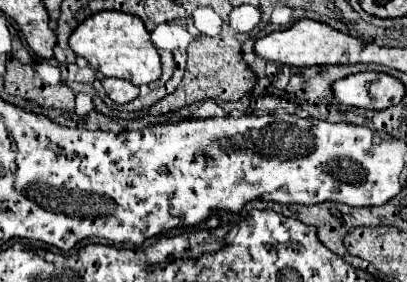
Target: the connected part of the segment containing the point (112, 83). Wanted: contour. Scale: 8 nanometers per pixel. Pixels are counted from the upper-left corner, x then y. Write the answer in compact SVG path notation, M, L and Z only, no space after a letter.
M105 78L103 88L105 88L107 96L117 104L131 102L139 96L139 88L135 84L129 84L127 80L119 80L119 78Z

